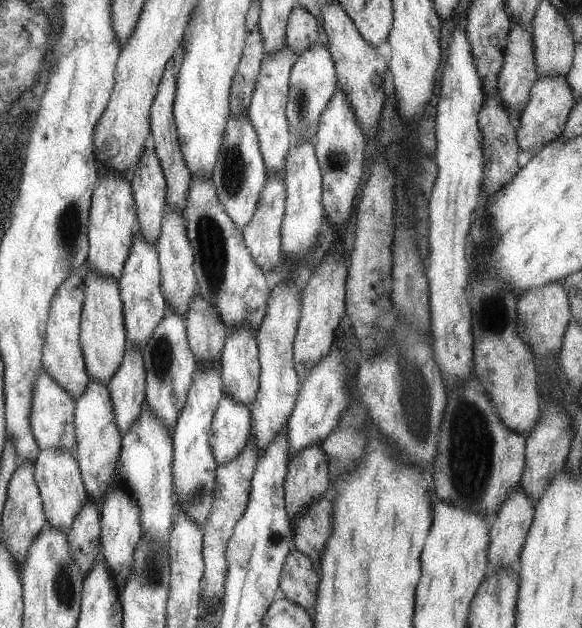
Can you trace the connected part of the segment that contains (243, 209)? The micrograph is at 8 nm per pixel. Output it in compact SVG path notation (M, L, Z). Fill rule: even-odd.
M247 114L243 118L229 116L227 128L223 132L223 144L221 144L211 179L217 188L217 196L225 208L225 212L229 214L229 218L233 219L233 224L241 230L253 218L261 192L267 184L267 177L265 161L259 148L259 137L249 120L249 115Z

